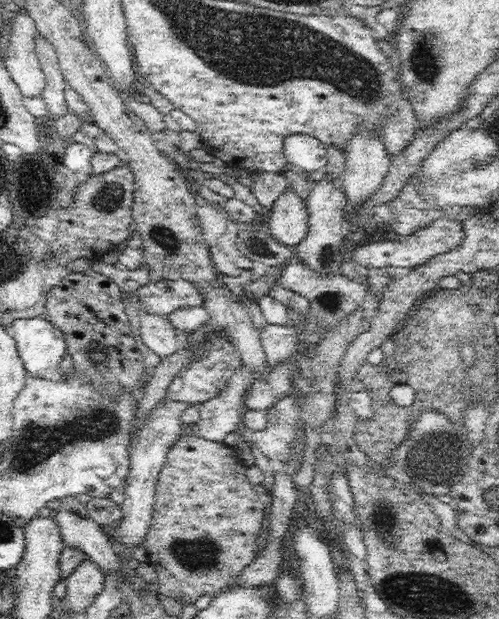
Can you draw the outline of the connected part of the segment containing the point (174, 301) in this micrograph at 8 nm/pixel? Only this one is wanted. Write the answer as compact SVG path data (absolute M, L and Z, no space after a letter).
M183 279L174 282L165 280L157 284L148 282L136 291L136 295L140 309L157 316L167 316L178 308L204 307L202 292L196 289L194 283Z

